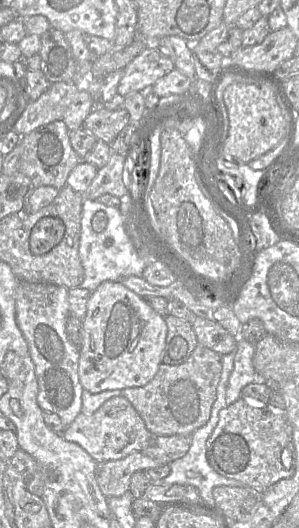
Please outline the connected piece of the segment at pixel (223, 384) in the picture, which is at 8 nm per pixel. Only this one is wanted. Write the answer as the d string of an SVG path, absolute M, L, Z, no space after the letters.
M236 351L228 355L222 356L221 377L220 377L220 381L216 390L216 400L212 406L212 410L211 410L211 414L210 414L210 418L208 422L204 426L197 429L192 434L192 443L186 455L169 464L169 467L170 467L169 475L160 480L150 481L150 485L155 485L155 486L172 486L174 484L190 485L190 486L195 487L199 493L200 499L196 499L197 502L199 502L202 505L213 505L213 506L216 506L213 493L212 493L215 487L218 487L218 486L246 487L243 483L237 480L228 479L218 474L211 467L206 457L206 443L218 423L219 412L220 410L228 406L226 404L226 390L227 390L229 377L234 367L235 354L236 354Z

